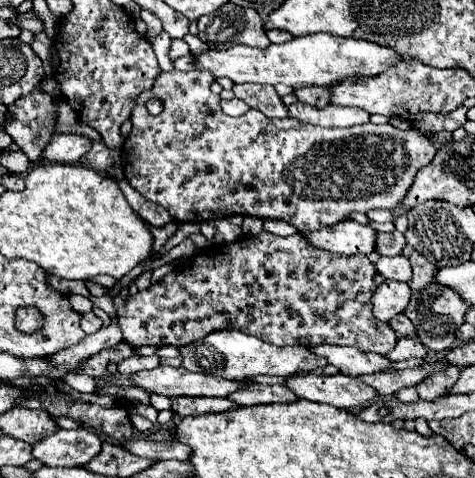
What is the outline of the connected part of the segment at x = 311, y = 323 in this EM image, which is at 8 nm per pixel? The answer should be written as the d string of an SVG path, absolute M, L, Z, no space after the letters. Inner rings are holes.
M261 232L259 236L249 236L249 238L241 238L233 244L215 244L209 248L201 248L197 250L191 258L187 258L183 264L179 264L177 268L173 268L169 274L163 276L163 280L151 288L147 288L145 292L135 292L133 296L129 296L125 300L125 308L117 310L117 318L119 318L119 328L123 332L123 340L131 346L179 346L185 342L193 342L193 338L205 338L205 334L219 330L219 328L235 328L241 330L245 334L253 334L265 342L277 344L277 346L285 346L285 344L339 344L339 346L357 346L359 350L369 350L369 352L377 352L377 354L385 354L389 350L393 350L393 330L389 324L385 322L377 322L373 318L373 312L369 310L369 294L373 294L373 288L377 288L377 284L373 282L375 276L375 266L367 260L367 256L363 254L353 254L353 256L339 256L339 254L321 254L321 250L311 250L311 246L301 240L301 234L293 234L287 238L275 236L271 232Z

